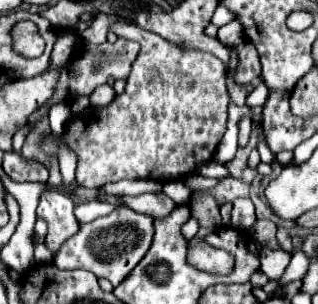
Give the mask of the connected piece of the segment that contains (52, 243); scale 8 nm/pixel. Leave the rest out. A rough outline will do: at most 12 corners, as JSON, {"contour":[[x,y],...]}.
{"contour":[[47,190],[39,218],[47,222],[47,248],[77,234],[79,224],[67,196]]}

